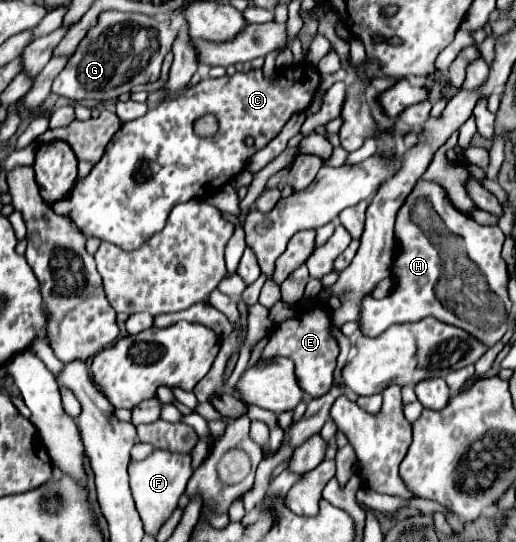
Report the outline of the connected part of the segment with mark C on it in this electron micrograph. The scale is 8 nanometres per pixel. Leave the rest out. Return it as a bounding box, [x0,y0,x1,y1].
[67,64,319,252]

